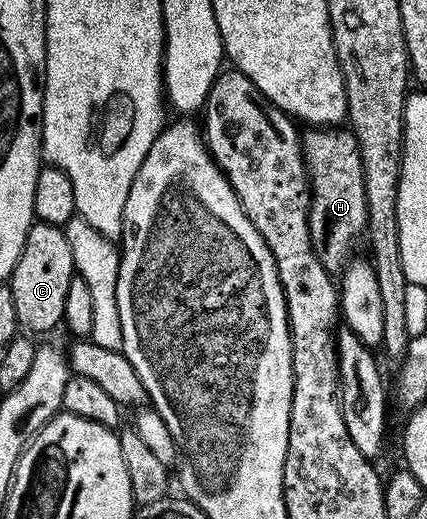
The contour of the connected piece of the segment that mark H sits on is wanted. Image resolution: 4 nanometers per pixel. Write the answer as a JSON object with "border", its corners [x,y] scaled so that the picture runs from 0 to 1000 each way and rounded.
{"border":[[[731,243],[719,252],[707,262],[707,283],[726,356],[721,434],[731,484],[768,526],[787,528],[817,507],[834,461],[841,455],[845,461],[862,445],[848,297],[838,289],[838,266],[829,266],[829,258],[813,245]]]}

